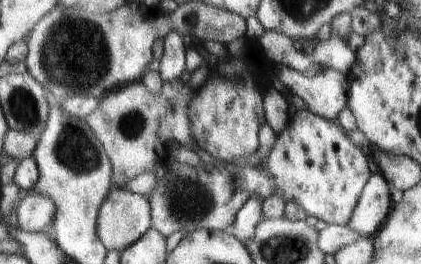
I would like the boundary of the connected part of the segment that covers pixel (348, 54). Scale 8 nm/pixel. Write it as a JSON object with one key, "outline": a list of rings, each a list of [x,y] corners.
{"outline":[[[333,33],[314,45],[312,59],[322,68],[332,68],[343,74],[347,74],[356,61],[355,52],[348,43]]]}

